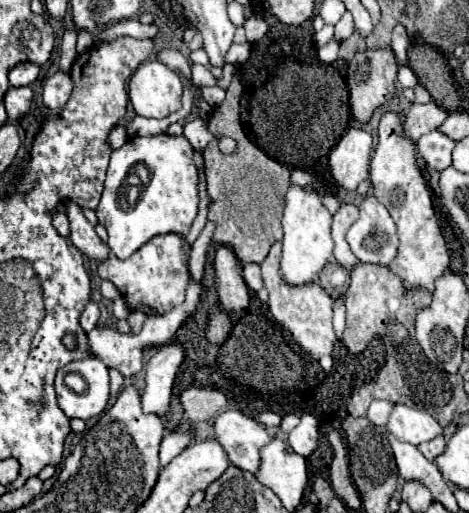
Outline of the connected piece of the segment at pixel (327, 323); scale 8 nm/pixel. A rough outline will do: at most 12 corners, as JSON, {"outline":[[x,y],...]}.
{"outline":[[280,243],[260,263],[268,309],[318,361],[332,355],[332,297],[280,281]]}

